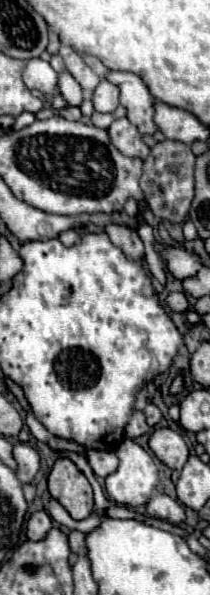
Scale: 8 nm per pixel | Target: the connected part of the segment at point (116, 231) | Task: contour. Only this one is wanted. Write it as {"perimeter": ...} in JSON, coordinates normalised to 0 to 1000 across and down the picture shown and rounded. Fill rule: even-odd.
{"perimeter":[[[510,378],[500,392],[519,395],[529,408],[548,408],[605,429],[605,435],[633,435],[633,439],[690,435],[681,405],[662,402],[662,395],[643,388],[605,385],[595,378]]]}

